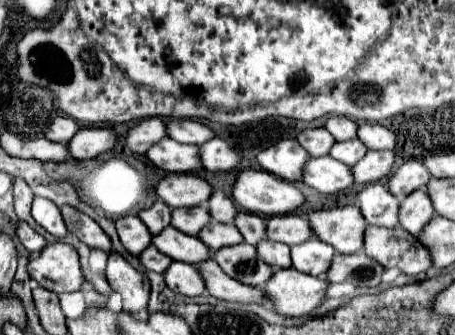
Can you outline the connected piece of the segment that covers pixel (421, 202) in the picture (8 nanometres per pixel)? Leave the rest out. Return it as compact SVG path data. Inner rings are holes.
M426 187L412 191L412 195L408 195L408 199L400 203L400 225L412 235L416 235L432 219L432 215L434 207L426 193Z

